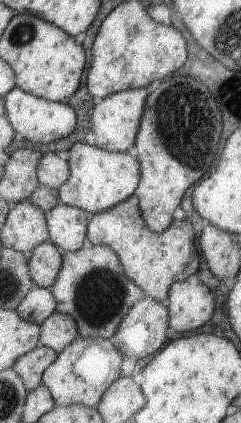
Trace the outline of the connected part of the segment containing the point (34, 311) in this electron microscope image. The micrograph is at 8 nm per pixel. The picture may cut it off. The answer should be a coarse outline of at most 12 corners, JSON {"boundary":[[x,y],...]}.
{"boundary":[[34,284],[16,311],[26,322],[40,324],[55,311],[49,288]]}

